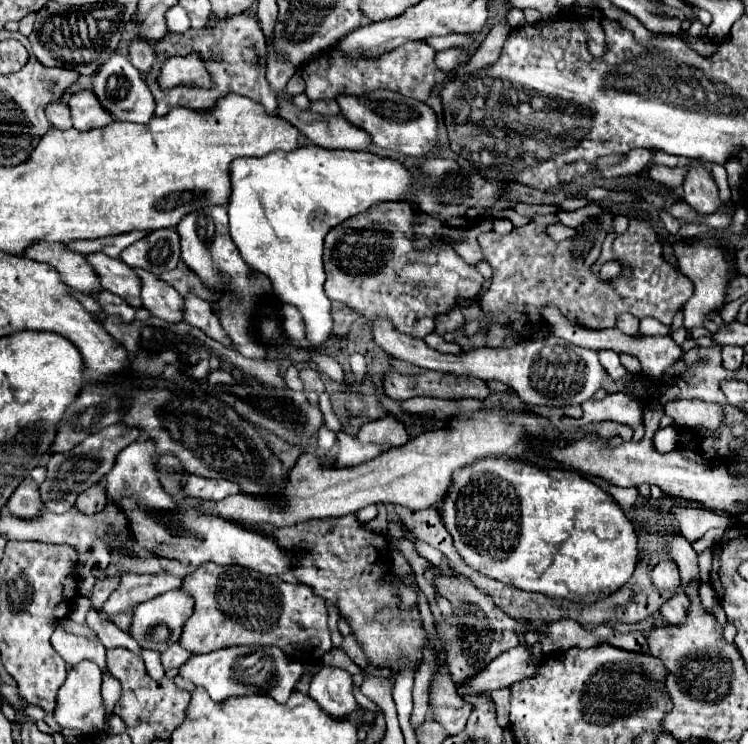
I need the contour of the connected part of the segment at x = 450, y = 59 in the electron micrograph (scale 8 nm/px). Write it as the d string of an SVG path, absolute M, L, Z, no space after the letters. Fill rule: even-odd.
M448 48L448 50L436 54L435 64L440 70L454 70L458 66L458 62L462 62L462 58L466 58L466 56L468 54L458 48Z

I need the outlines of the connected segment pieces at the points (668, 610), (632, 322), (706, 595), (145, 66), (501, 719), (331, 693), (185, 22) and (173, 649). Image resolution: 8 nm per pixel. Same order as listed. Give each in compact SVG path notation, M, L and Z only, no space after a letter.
M678 592L662 604L660 614L668 624L678 624L682 622L682 618L686 618L686 606L688 606L688 598L682 592Z
M628 312L618 314L616 326L618 326L624 334L628 334L628 336L638 334L638 318L636 318L636 316L632 316L632 314L628 314Z
M702 582L702 586L700 586L700 598L702 598L702 604L708 608L708 610L712 610L712 606L716 606L716 592L714 592L714 588L708 584L708 582Z
M134 38L130 42L130 62L134 64L134 68L138 68L142 72L142 76L146 76L156 60L156 52L154 48L150 48L150 44L142 42L140 38Z
M502 688L491 692L491 697L496 706L498 724L505 728L509 725L509 709L511 700L510 688Z
M322 668L310 682L308 696L316 700L330 718L350 718L358 710L352 694L352 680L346 670Z
M182 6L170 8L166 12L166 20L168 20L170 32L186 32L190 28L190 18L188 18L186 10L182 10Z
M174 644L174 646L170 646L166 652L162 652L162 664L164 664L166 670L168 670L168 668L180 668L182 664L188 662L190 656L192 656L192 654L190 654L188 650L184 650L180 644Z

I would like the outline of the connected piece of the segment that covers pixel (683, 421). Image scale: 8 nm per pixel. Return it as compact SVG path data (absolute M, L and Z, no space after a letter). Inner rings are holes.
M702 400L668 402L664 406L664 412L672 416L676 426L686 426L686 428L704 426L706 430L718 430L724 418L722 408L718 404L708 404Z

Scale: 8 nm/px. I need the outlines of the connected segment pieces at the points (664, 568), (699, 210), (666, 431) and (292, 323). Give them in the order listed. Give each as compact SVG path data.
M662 560L652 568L652 582L658 588L678 588L680 586L680 574L678 566L672 560Z
M690 162L690 172L684 180L684 202L696 214L714 214L720 210L722 202L718 198L716 182L702 162Z
M668 426L668 428L662 428L656 432L656 450L666 454L670 450L674 450L678 444L678 430L676 426Z
M284 304L282 312L284 312L286 336L290 340L302 340L304 338L304 318L302 318L302 314L294 306L290 306L290 304Z

